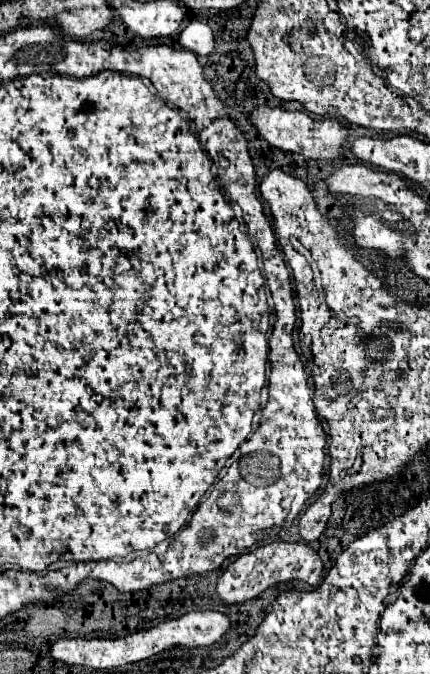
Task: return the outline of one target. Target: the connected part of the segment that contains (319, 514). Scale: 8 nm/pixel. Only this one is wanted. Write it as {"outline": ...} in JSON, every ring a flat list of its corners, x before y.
{"outline":[[325,490,325,494,315,504,311,504,299,518,299,534,305,542,313,542,323,534,327,520,331,516,331,506,339,492,343,490]]}

